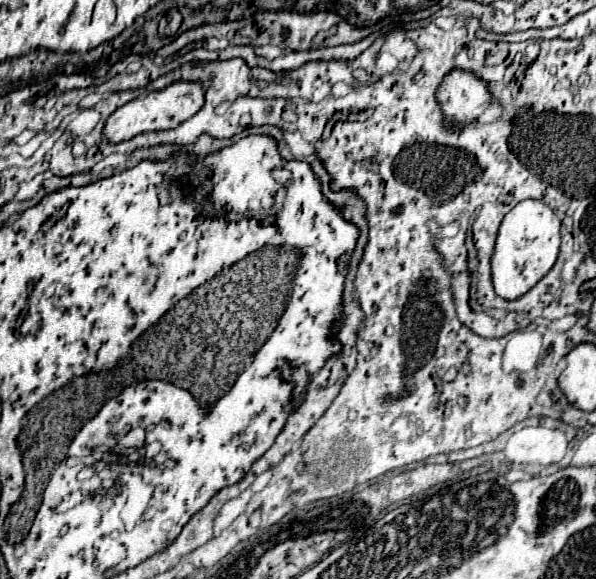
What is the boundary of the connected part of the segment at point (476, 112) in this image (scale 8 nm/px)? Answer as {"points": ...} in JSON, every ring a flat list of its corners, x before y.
{"points":[[452,68,442,78,436,90,436,100,444,116,446,130,462,130,472,122,478,122,492,104,492,92,484,78,476,78,470,70]]}

